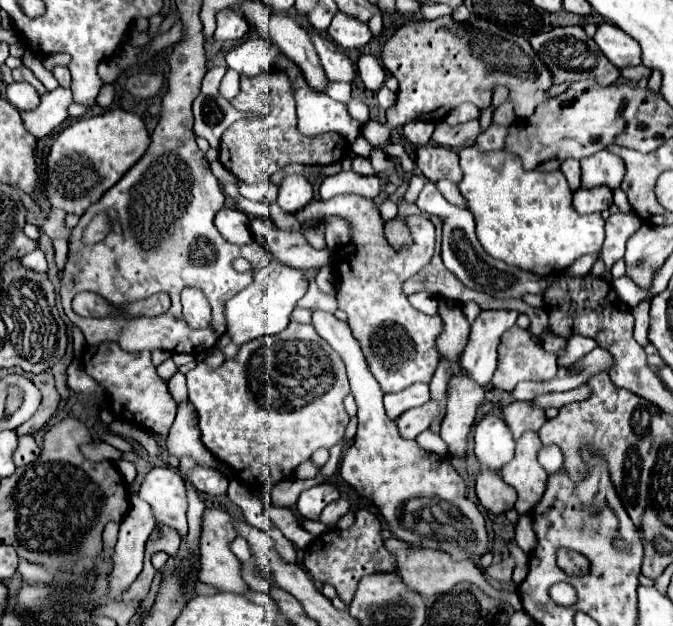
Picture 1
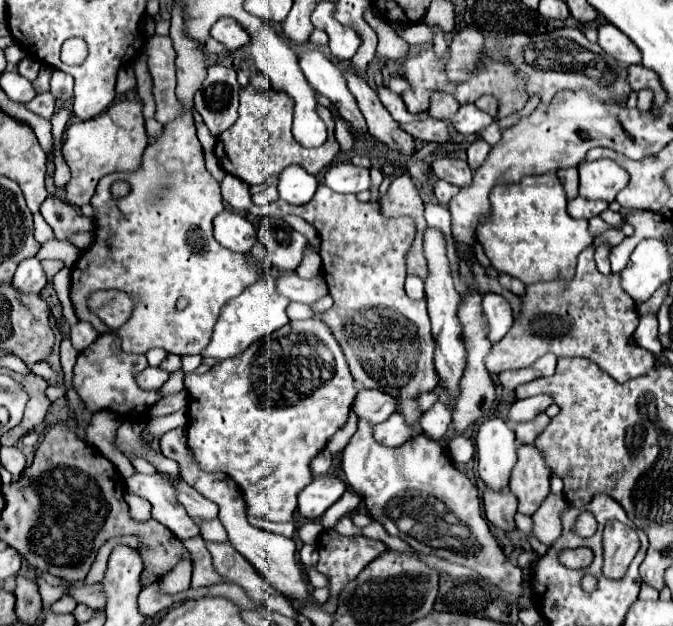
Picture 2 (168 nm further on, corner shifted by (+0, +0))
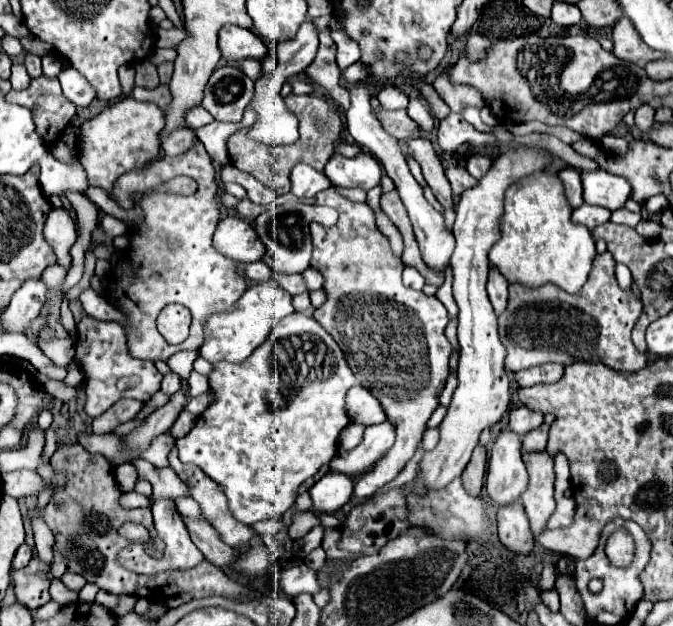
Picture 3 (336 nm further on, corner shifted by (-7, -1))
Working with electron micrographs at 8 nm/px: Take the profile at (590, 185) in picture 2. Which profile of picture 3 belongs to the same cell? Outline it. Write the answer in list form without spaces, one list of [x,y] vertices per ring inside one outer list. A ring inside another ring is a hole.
[[[604,169],[596,171],[582,171],[582,185],[584,185],[584,201],[588,205],[600,205],[610,211],[624,207],[628,195],[632,193],[630,183],[614,173]]]

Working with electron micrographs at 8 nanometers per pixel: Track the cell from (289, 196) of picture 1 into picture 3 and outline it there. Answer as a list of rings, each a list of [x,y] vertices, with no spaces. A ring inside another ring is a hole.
[[[298,163],[292,169],[290,179],[292,179],[292,193],[298,199],[314,197],[316,193],[320,193],[320,191],[324,191],[332,185],[324,173],[316,171],[316,169],[312,169],[310,165],[304,165],[304,163]]]

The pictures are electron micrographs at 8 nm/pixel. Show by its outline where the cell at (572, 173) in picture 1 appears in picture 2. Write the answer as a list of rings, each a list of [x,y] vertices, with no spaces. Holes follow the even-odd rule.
[[[565,168],[557,172],[561,184],[565,186],[567,192],[567,200],[573,200],[577,196],[577,184],[579,184],[579,176],[577,176],[577,168]]]

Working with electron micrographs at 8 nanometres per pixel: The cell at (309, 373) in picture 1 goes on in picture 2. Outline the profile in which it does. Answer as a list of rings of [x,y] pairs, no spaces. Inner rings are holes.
[[[317,316],[287,322],[277,332],[251,344],[243,354],[217,362],[201,376],[185,374],[185,388],[191,394],[187,426],[191,458],[203,472],[223,472],[235,480],[247,504],[247,514],[271,522],[293,520],[297,494],[311,482],[309,462],[347,422],[357,392],[337,340]]]

